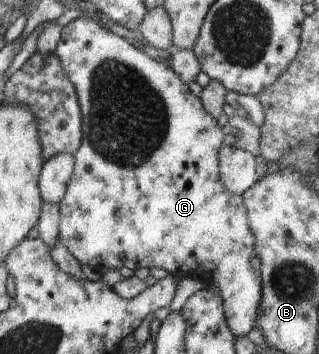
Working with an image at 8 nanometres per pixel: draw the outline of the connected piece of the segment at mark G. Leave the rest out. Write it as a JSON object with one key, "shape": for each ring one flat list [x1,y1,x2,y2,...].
{"shape":[[81,16,74,19,63,27,61,41,54,54,60,59,64,72,68,75,70,82,74,85,77,93,79,107,82,113,82,140,81,145,74,159,74,170,72,178,68,183,66,194,59,204,59,242,68,249,68,253,80,263,80,266,88,265,96,272,104,272,110,269,121,269,125,267,136,271,139,267,160,268,168,272,176,279,190,274,190,259,198,259,198,275,204,275,212,286,218,287,220,295,224,299,224,317,226,324,233,335,238,337,246,336,256,327,256,321,260,317,260,305,262,305,262,279,260,272,251,268,250,260,255,255,254,235,249,227,247,210,240,195,232,195,224,189,220,183,219,175,219,150,228,141,227,129,220,126,220,122,212,119,200,102,199,97,192,93,189,87,182,82,182,79,160,61,154,61,137,49,135,44,129,43,126,38,112,33,107,27,99,24,94,19]]}

